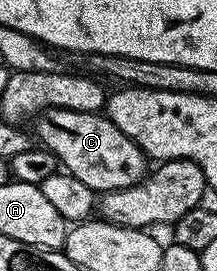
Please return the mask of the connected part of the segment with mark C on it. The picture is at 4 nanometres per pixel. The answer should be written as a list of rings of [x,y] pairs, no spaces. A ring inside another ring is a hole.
[[[43,109],[34,118],[33,124],[35,124],[33,133],[38,144],[44,149],[51,150],[51,154],[59,160],[60,166],[77,179],[81,179],[81,183],[85,183],[85,187],[89,187],[96,195],[133,187],[143,180],[148,172],[149,158],[139,150],[137,143],[133,143],[133,139],[129,139],[129,135],[125,135],[125,131],[118,129],[102,112]]]

